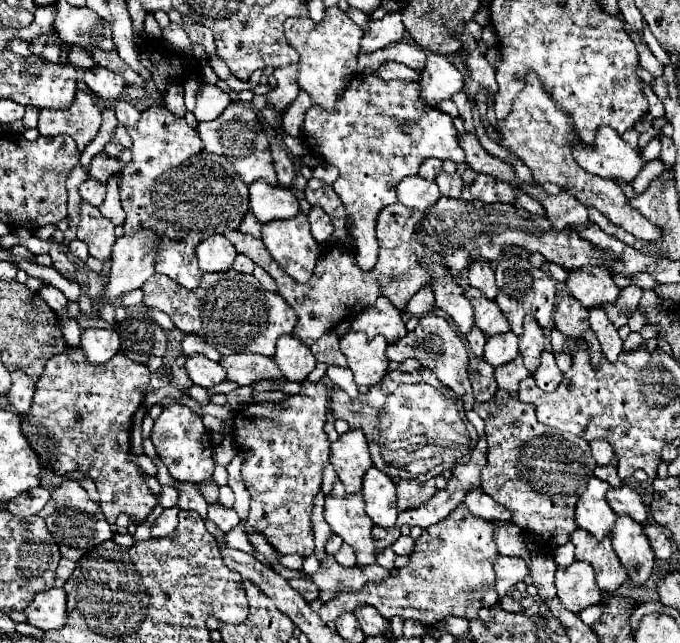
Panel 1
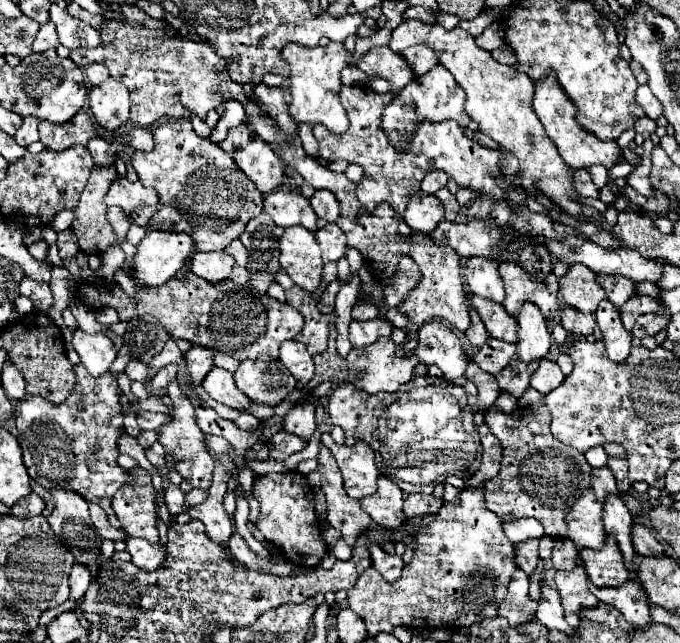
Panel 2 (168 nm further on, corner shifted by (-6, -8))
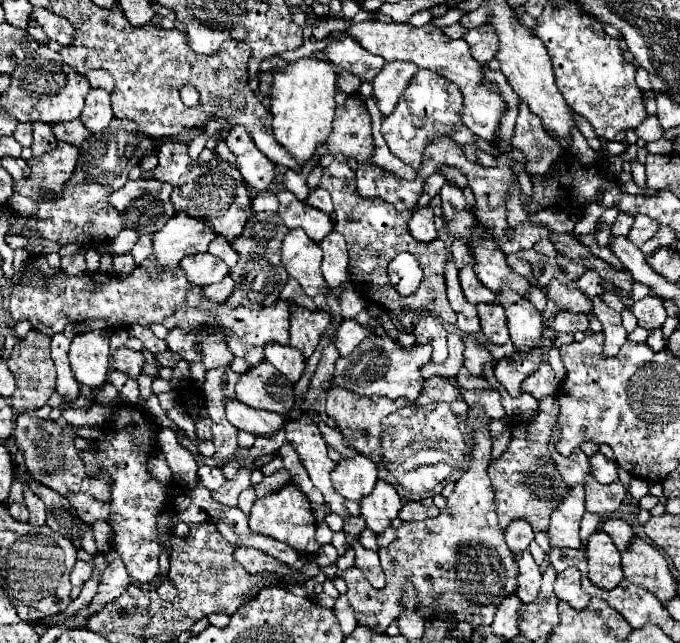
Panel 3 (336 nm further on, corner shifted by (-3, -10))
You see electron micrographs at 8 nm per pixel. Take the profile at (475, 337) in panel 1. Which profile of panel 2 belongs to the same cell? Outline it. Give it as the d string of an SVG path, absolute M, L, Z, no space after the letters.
M467 292L467 304L469 304L469 314L471 314L471 326L465 330L465 336L469 338L469 342L471 342L473 346L481 348L481 346L487 342L489 334L487 334L485 324L481 322L481 318L479 318L479 314L477 314L477 310L471 306L471 292Z

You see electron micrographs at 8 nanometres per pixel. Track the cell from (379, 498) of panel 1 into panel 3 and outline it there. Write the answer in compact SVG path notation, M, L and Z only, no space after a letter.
M378 480L372 494L364 496L364 500L360 502L360 514L366 520L366 526L372 532L380 534L392 524L402 506L404 500L398 496L394 486L384 480Z

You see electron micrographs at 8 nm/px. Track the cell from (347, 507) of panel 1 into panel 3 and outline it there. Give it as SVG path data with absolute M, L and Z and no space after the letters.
M306 414L290 420L290 424L286 426L286 438L296 448L312 484L322 492L330 510L340 514L346 520L350 516L350 512L344 506L344 498L340 494L336 494L332 488L330 472L334 468L334 462L326 454L326 444L324 444L324 438L322 438L316 422Z

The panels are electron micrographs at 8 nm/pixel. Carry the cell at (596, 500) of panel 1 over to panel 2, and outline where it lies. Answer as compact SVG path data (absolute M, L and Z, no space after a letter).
M587 488L567 514L567 538L573 540L577 548L591 548L591 550L603 548L605 528L601 512L603 506L597 502L593 490Z

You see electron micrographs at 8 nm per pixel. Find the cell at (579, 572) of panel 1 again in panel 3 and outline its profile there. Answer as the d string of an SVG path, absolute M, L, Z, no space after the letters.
M568 568L558 574L558 578L554 582L554 594L558 596L558 600L568 602L576 610L584 610L590 602L590 598L580 588L578 568Z

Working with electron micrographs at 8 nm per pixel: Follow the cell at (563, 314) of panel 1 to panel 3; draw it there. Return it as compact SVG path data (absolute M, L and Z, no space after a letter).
M560 310L554 318L554 330L566 332L566 334L572 334L572 332L578 332L578 330L586 332L588 330L588 316L580 316L580 314Z

